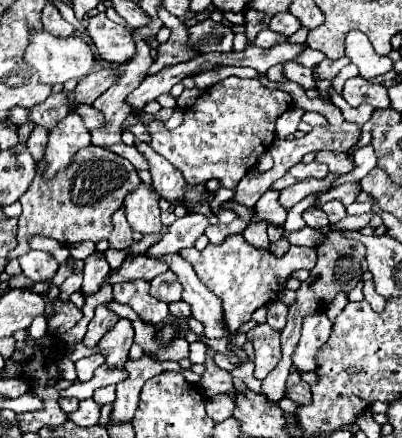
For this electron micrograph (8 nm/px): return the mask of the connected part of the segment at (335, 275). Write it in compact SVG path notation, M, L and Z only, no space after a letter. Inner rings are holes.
M330 232L326 236L326 240L318 246L318 262L316 266L310 270L310 276L302 282L302 286L296 290L296 302L290 306L288 312L288 322L284 326L284 330L280 332L280 346L282 346L282 358L278 362L278 366L262 380L262 394L266 396L266 400L270 404L276 404L278 400L284 398L284 390L286 390L286 378L290 374L290 366L292 366L292 350L296 348L296 342L300 340L300 322L304 320L304 316L326 310L328 304L334 300L334 296L338 292L350 292L360 280L362 274L366 272L366 258L364 258L364 244L360 240L352 240L346 238L342 232Z

